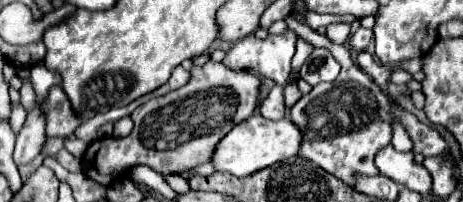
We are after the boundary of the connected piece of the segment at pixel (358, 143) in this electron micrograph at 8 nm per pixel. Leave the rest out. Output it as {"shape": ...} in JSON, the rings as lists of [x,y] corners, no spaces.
{"shape":[[[287,16],[285,22],[299,38],[307,40],[313,46],[323,46],[331,50],[335,60],[343,66],[335,82],[317,84],[309,94],[301,96],[299,102],[291,108],[289,118],[297,124],[299,132],[303,132],[303,146],[299,148],[299,154],[303,154],[307,160],[327,170],[329,174],[333,174],[335,178],[343,180],[347,186],[355,186],[359,176],[379,176],[379,170],[373,164],[373,160],[381,148],[391,144],[391,136],[393,136],[391,122],[393,120],[401,122],[401,126],[409,134],[413,142],[413,152],[421,152],[423,156],[439,156],[441,152],[447,150],[447,144],[439,136],[439,132],[419,122],[411,112],[391,102],[389,96],[383,94],[381,88],[373,82],[373,78],[365,74],[351,60],[349,50],[345,46],[331,44],[325,36],[317,34],[309,26],[303,26],[293,16]]]}

